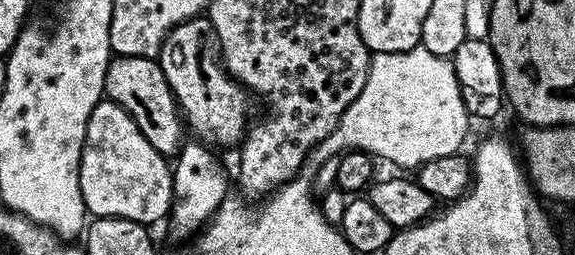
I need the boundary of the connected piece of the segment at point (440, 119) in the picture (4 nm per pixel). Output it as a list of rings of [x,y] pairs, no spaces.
[[[420,45],[409,51],[399,53],[376,52],[369,60],[367,81],[363,85],[363,93],[351,101],[351,105],[343,113],[339,125],[309,155],[308,162],[316,165],[336,159],[347,151],[364,151],[365,154],[378,160],[390,159],[397,167],[416,169],[422,163],[435,161],[435,157],[456,155],[465,143],[465,134],[469,131],[471,116],[461,96],[460,82],[456,77],[456,69],[444,55],[432,55],[426,47]]]

